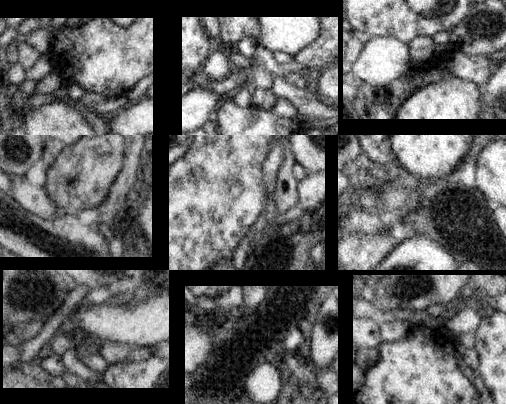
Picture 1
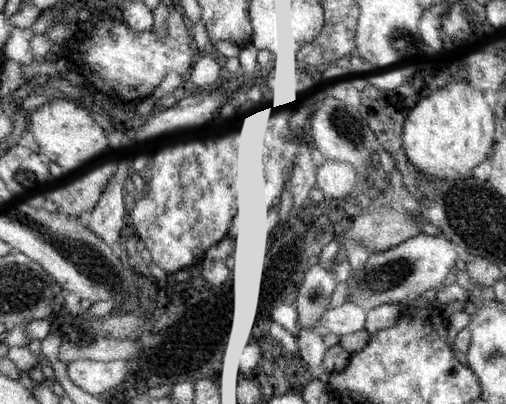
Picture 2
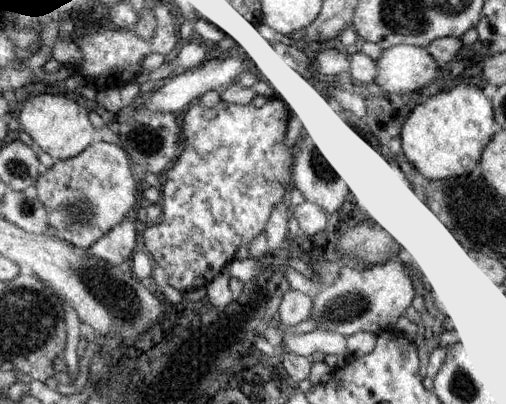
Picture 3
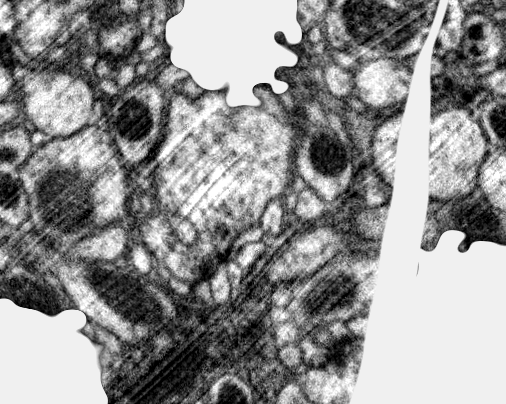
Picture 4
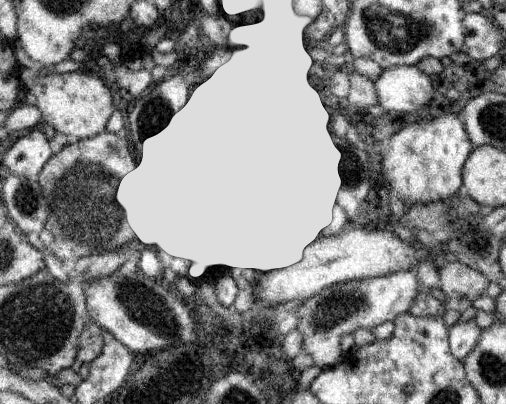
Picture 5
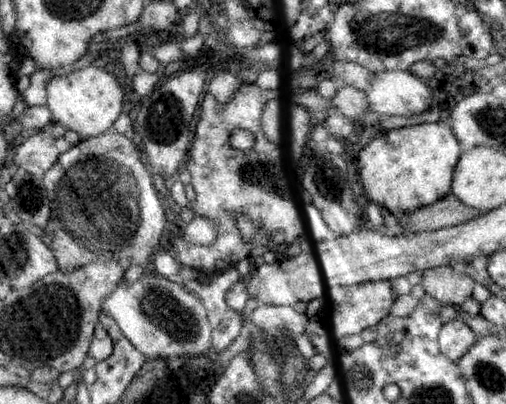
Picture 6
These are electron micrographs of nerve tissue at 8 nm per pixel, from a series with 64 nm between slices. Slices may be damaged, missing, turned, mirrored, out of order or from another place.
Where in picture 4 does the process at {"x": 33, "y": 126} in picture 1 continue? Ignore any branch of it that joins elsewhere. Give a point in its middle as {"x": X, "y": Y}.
{"x": 61, "y": 105}

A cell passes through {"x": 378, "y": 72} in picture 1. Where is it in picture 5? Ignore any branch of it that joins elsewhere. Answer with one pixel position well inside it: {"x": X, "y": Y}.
{"x": 407, "y": 90}

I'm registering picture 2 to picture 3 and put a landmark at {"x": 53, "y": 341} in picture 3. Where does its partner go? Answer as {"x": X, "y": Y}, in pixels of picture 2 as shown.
{"x": 41, "y": 311}

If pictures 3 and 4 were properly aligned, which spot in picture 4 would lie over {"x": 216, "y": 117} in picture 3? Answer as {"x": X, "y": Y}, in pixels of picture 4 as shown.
{"x": 203, "y": 101}

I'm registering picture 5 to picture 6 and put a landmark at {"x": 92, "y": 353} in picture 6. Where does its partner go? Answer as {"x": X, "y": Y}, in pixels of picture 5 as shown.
{"x": 82, "y": 355}

